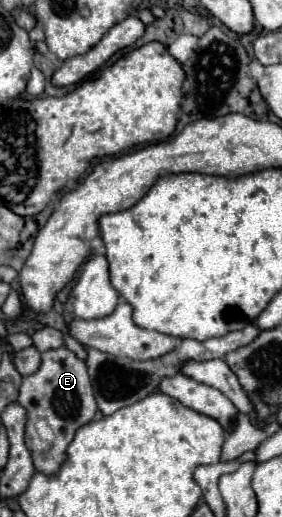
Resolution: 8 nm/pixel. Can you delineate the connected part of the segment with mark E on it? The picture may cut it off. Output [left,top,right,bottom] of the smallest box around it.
[16,346,98,474]

